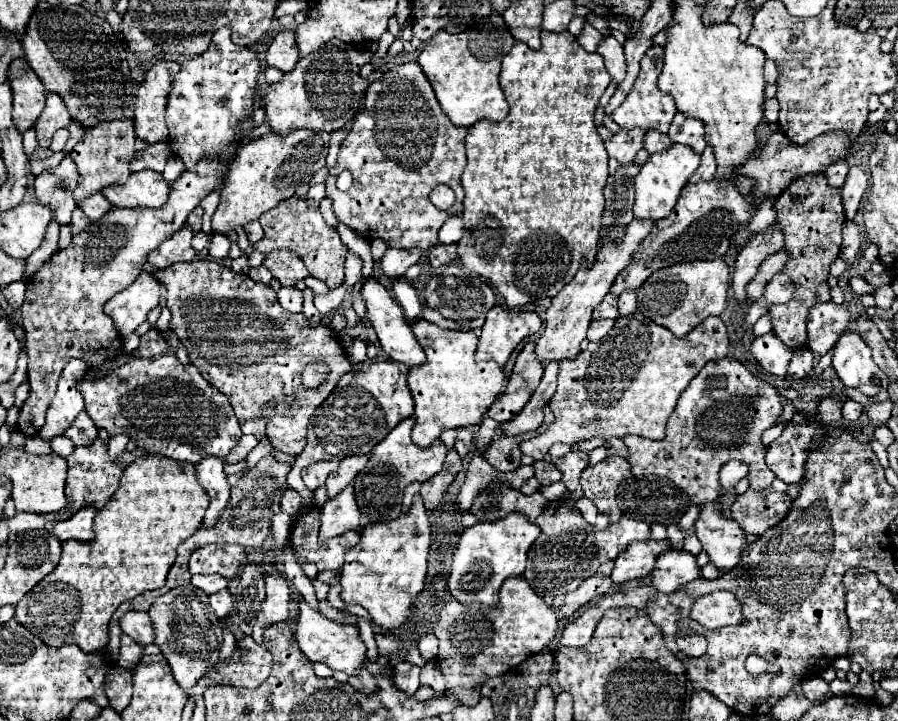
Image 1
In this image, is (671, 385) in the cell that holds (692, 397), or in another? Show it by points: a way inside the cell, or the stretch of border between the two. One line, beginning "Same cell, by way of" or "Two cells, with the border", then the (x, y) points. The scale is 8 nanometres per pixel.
Two cells, with the border (667, 428), (668, 419), (676, 408), (680, 395), (688, 388), (690, 381), (700, 373), (704, 365), (710, 362)

